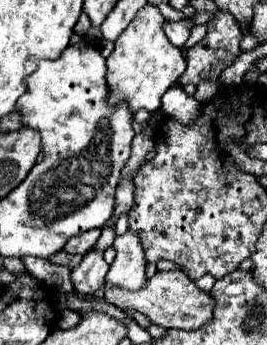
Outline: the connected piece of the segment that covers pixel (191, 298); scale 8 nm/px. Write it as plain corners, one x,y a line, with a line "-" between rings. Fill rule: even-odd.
158,271
140,291
124,291
104,285
102,293
112,305
122,309
136,309
144,313
154,325
160,325
164,329
202,329
202,325
206,325
206,321
210,321
214,313
214,297
210,297
208,291
198,289
184,271

